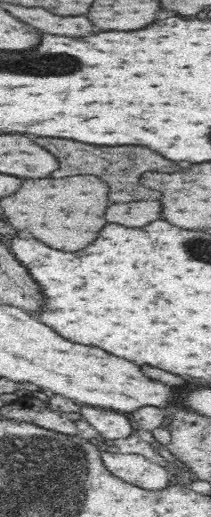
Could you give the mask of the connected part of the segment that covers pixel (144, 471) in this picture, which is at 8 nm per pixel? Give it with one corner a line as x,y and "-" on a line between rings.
105,451
100,452
100,459
114,477
143,489
162,489
169,483
169,473
165,467
142,455

